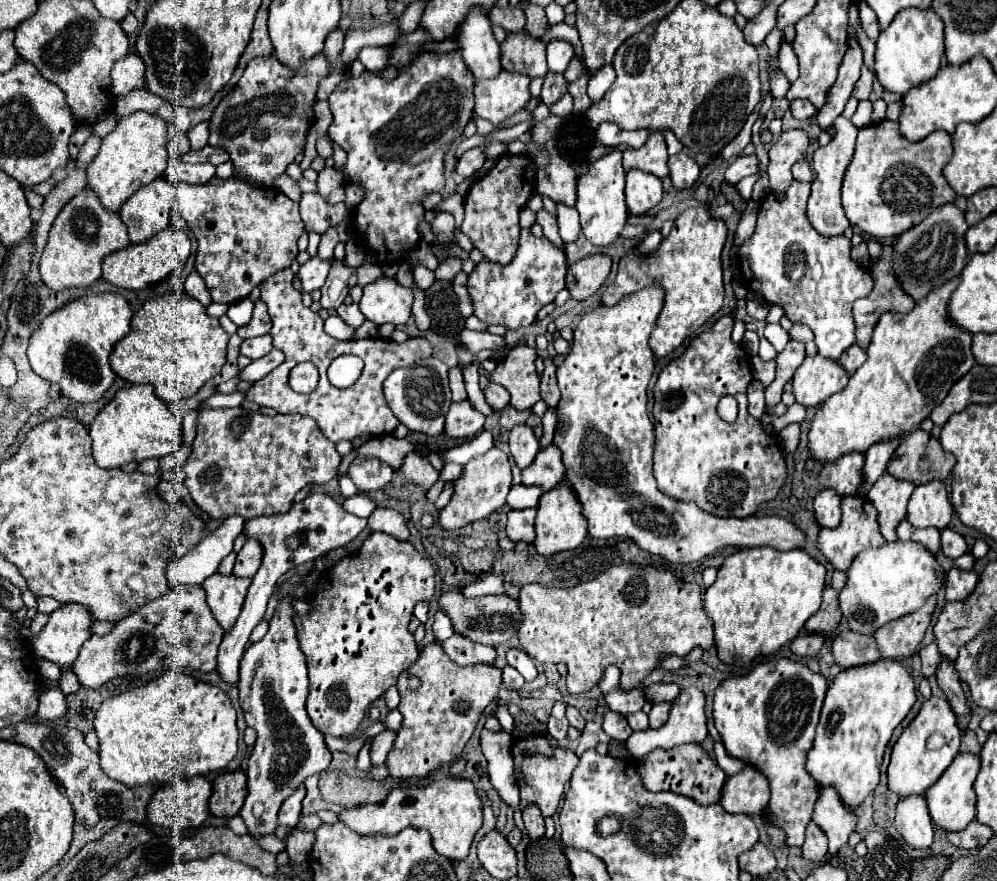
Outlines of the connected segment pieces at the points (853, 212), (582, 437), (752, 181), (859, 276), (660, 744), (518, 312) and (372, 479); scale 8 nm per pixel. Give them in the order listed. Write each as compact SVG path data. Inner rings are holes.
M894 121L860 127L854 157L842 181L842 205L848 221L870 237L898 237L926 219L936 207L956 199L942 169L952 159L952 135L934 131L918 143L910 143Z
M650 285L642 291L622 297L614 307L588 311L576 331L570 353L564 363L558 367L558 387L562 399L558 403L558 427L554 443L560 447L566 465L566 477L572 489L576 491L582 513L588 519L588 533L594 539L610 537L628 537L634 539L642 549L652 555L660 555L670 563L694 563L702 561L706 555L714 553L720 547L762 547L770 545L778 551L802 549L806 545L806 535L786 521L784 517L714 517L702 511L694 503L682 503L674 497L668 497L658 491L656 479L652 475L652 453L654 453L654 433L648 419L648 383L654 373L654 351L648 345L650 333L656 325L656 319L664 307L664 289L662 285Z
M756 173L756 175L750 175L750 177L746 177L746 179L742 179L736 187L738 187L738 191L740 191L740 195L742 195L742 199L750 199L750 195L752 195L752 189L754 189L754 185L756 185L756 181L760 179L760 175Z
M792 181L792 185L782 191L770 191L760 205L758 213L758 225L754 235L740 247L740 267L746 287L756 289L764 295L768 303L776 303L784 307L784 315L794 323L808 325L816 335L818 353L830 359L838 359L854 341L854 319L852 319L852 303L858 297L866 297L872 291L872 277L870 271L864 267L858 267L850 259L850 241L840 237L822 237L818 231L810 225L806 217L806 201L810 195L810 183Z
M688 687L682 689L680 695L676 697L672 711L670 711L670 719L654 731L646 731L646 733L632 733L626 739L626 749L632 757L644 757L654 749L672 749L676 745L684 745L684 743L702 743L706 739L708 731L706 731L706 715L704 715L704 693L696 687Z
M522 229L520 243L514 259L508 265L482 259L468 275L468 295L474 315L486 325L504 325L506 329L520 329L534 323L538 311L552 303L556 293L564 289L566 253L546 237L534 237L530 229Z
M354 459L348 467L348 477L362 493L382 489L390 483L394 469L380 459Z

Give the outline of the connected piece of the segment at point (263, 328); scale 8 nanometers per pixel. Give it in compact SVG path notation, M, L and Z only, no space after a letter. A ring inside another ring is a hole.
M258 299L254 305L254 313L252 313L250 323L244 327L238 327L236 333L238 333L238 337L248 339L248 337L266 335L268 331L270 331L270 315L266 313L266 305L262 305L262 301Z

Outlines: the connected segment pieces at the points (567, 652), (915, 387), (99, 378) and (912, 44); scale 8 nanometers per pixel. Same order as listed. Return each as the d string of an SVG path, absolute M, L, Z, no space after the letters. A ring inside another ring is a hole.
M616 565L616 567L610 567L608 571L604 571L602 575L598 575L596 579L588 581L588 583L580 583L576 587L570 587L570 589L556 589L556 587L544 587L544 585L538 585L538 583L530 583L530 585L524 585L520 589L520 609L524 613L524 623L518 631L518 639L520 639L520 645L522 649L536 661L540 661L542 665L548 665L548 663L564 663L568 667L568 689L570 693L588 693L592 687L596 687L602 679L602 673L606 671L608 665L616 665L620 671L622 671L622 687L624 689L630 689L634 687L636 683L640 683L648 671L652 669L654 661L660 657L660 655L666 655L666 653L674 653L674 655L686 655L690 653L694 647L702 647L704 651L714 647L714 627L712 627L712 621L710 617L706 615L704 607L702 607L702 589L700 585L696 583L686 583L682 579L676 577L674 573L666 571L666 569L658 569L658 567L652 567L652 565Z
M954 277L954 281L948 281L946 285L932 289L922 301L916 303L916 307L910 313L892 311L880 317L872 333L872 341L866 349L868 353L866 363L856 373L852 373L848 385L836 395L828 397L818 409L818 413L814 415L808 433L808 443L810 443L810 453L818 461L836 461L842 453L866 451L870 445L874 445L880 439L896 437L918 429L918 423L926 419L936 405L942 403L942 399L948 395L952 385L972 369L972 365L976 363L972 355L972 333L958 327L950 319L946 309L958 283L960 277Z
M88 293L52 311L28 341L28 361L40 377L56 383L60 391L80 403L96 401L114 383L108 355L116 341L130 331L132 309L118 293Z
M902 9L898 17L880 31L876 41L876 77L886 91L904 95L908 89L928 81L940 69L944 55L944 23L934 9Z

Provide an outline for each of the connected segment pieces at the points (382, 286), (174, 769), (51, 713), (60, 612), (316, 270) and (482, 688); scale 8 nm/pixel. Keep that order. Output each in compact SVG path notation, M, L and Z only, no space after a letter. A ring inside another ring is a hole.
M382 277L364 287L364 295L360 301L360 311L366 319L376 325L394 323L402 325L410 319L412 307L412 291L398 285L396 279Z
M175 669L162 673L146 685L106 699L96 711L94 731L100 739L100 767L110 779L116 779L130 787L144 783L170 783L182 777L206 775L210 771L226 767L238 751L236 711L230 705L230 697L216 685L198 681Z
M48 687L42 695L40 695L40 709L38 709L38 717L44 721L54 721L60 715L66 713L66 701L64 701L64 693L58 687Z
M68 603L50 615L48 625L34 641L34 655L58 663L62 669L72 667L78 653L92 637L94 617L86 607L78 603Z
M312 257L304 265L300 265L298 279L300 279L300 285L302 285L302 293L312 293L314 289L320 289L326 281L328 267L330 267L330 263L320 261L318 257Z
M430 643L420 651L418 661L398 677L396 687L402 697L398 711L404 715L404 721L398 729L394 749L388 753L386 767L390 777L424 777L440 765L460 757L484 707L496 701L502 687L502 671L494 665L458 667L442 655L442 649L438 649L436 643ZM410 675L416 675L422 681L416 693L410 693L406 687Z

